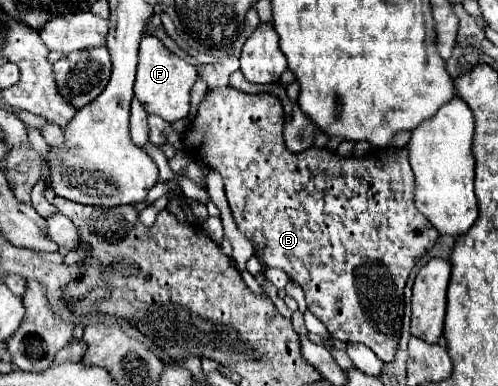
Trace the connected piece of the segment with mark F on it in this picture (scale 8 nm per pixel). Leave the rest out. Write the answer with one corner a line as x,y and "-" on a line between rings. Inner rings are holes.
144,36
140,44
140,62
136,74
136,98
144,110
188,110
190,112
190,90
198,74
192,64
170,52
158,38

